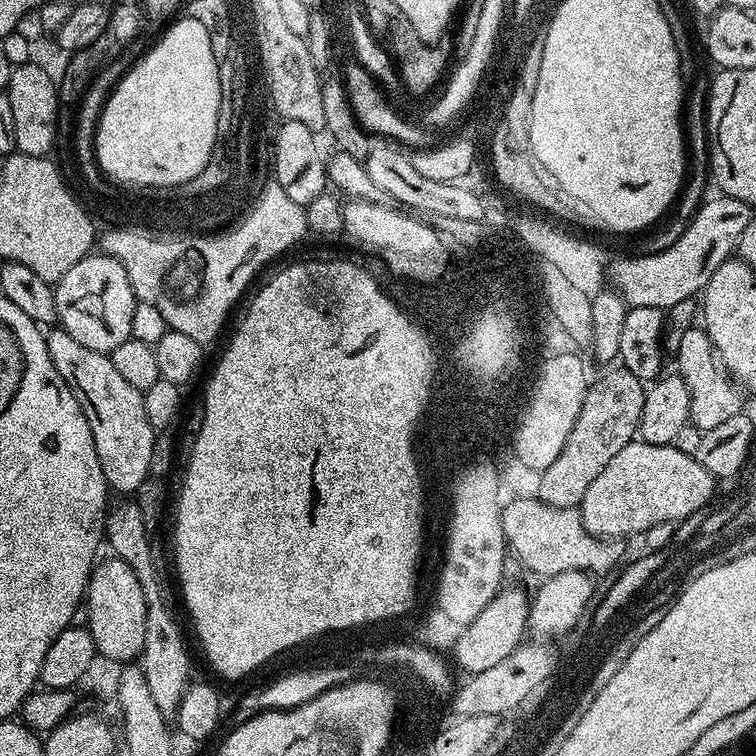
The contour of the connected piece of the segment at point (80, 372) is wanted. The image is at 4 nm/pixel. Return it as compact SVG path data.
M53 327L46 339L54 370L58 370L66 386L72 389L76 401L86 414L86 422L90 422L94 450L98 450L98 462L102 466L102 474L106 474L109 489L113 493L134 494L138 486L149 479L150 454L154 454L158 435L157 429L150 426L150 418L146 418L144 394L134 390L130 382L125 382L119 376L111 355L86 350L82 342L74 342L74 338L70 338L63 328Z

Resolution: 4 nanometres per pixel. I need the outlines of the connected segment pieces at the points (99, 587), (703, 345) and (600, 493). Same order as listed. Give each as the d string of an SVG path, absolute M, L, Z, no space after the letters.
M115 558L97 563L88 580L86 608L88 604L88 621L86 627L94 638L96 651L101 657L119 662L132 662L144 651L146 642L146 598L142 594L142 586L126 566L126 562Z
M693 326L686 330L679 349L674 357L678 367L678 375L684 380L690 394L690 414L688 419L691 424L698 426L701 433L714 430L714 426L728 421L729 418L741 415L740 396L742 392L724 371L714 349L708 333L703 327Z
M637 438L631 444L622 446L622 450L610 458L602 474L590 482L590 490L586 490L578 509L586 530L592 536L639 537L659 523L681 522L700 509L709 507L711 500L708 499L715 494L716 484L717 477L711 476L706 466L699 464L695 456L682 454L682 450L673 448L671 444L651 444Z

